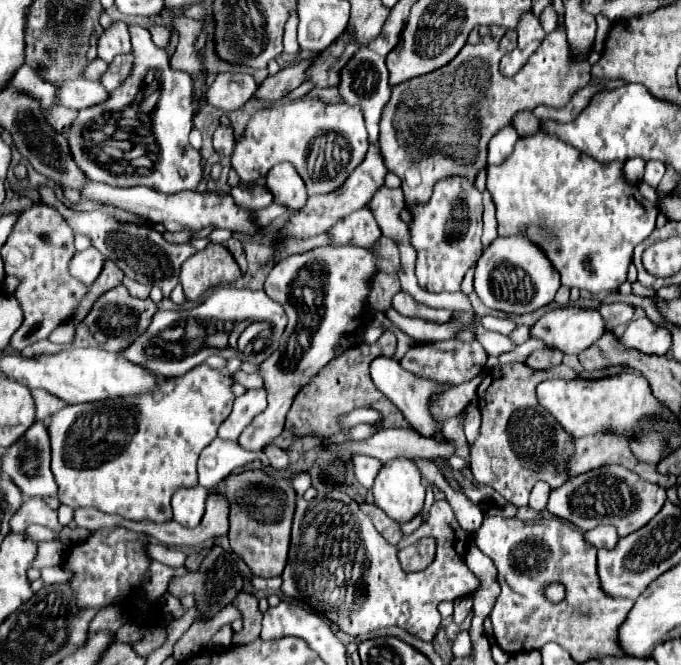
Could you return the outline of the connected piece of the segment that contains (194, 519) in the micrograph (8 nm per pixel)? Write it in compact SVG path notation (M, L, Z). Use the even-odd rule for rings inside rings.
M203 486L179 488L171 500L173 520L187 528L195 528L205 512L205 500L207 500L207 488Z

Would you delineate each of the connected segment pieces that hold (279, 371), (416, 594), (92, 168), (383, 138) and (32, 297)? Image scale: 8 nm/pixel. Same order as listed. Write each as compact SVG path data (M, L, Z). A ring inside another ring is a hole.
M347 244L347 246L321 246L321 248L313 248L309 252L303 252L303 254L291 254L283 262L275 264L275 268L271 270L271 274L265 280L263 290L273 300L283 304L289 322L287 322L287 328L281 336L279 348L267 360L263 360L257 368L259 376L265 382L265 392L267 392L269 404L259 416L253 418L253 422L239 436L239 444L243 448L261 450L267 442L271 442L273 438L277 438L283 432L285 414L289 412L295 396L303 390L303 386L307 386L311 382L313 376L319 374L319 370L329 360L335 358L335 350L339 348L339 342L347 334L353 334L355 330L359 330L361 324L365 324L365 306L369 306L367 296L371 292L371 280L379 272L377 262L379 262L379 256L371 248L359 248L359 246ZM309 280L319 280L319 286L307 284Z
M341 490L327 492L325 496L319 494L309 502L309 506L303 504L295 508L295 512L301 512L295 516L295 520L303 520L303 540L297 538L289 548L281 592L289 598L307 602L313 610L327 616L351 636L397 624L423 640L433 640L441 624L437 604L441 600L467 596L479 584L467 564L463 564L469 534L457 524L447 500L433 502L429 510L429 520L411 536L405 536L397 546L389 544L375 530L369 516L361 512L359 504ZM313 512L321 512L321 516ZM345 526L349 526L349 534L319 534L347 532ZM423 536L431 536L437 540L435 558L425 570L405 572L399 564L397 552Z
M136 25L129 31L135 57L133 74L139 72L145 76L129 76L125 84L111 94L107 104L79 110L79 116L69 130L75 162L89 180L109 186L147 186L161 194L195 190L203 180L203 168L199 150L185 142L189 120L193 120L191 76L183 70L173 70L165 62L165 52L154 44L148 30ZM145 86L147 102L143 98ZM129 106L131 120L125 116ZM123 138L129 138L129 150L123 148Z
M561 26L555 32L545 36L545 40L537 48L537 52L529 58L529 62L519 70L517 76L505 78L499 72L499 60L503 54L511 52L515 46L517 46L517 32L515 30L507 30L499 42L485 40L485 42L475 44L475 46L465 44L463 50L459 52L459 56L455 56L455 60L451 60L451 64L445 64L443 68L439 68L427 76L417 76L415 80L407 80L407 82L391 88L391 92L393 92L391 100L383 108L379 142L381 142L381 156L387 164L387 168L403 180L401 188L405 194L407 208L413 208L415 204L427 204L431 194L433 194L433 186L439 180L445 180L445 178L475 180L479 170L483 170L487 166L487 144L489 144L489 140L501 128L511 124L513 116L517 112L533 110L539 104L549 106L549 108L563 108L571 100L571 96L577 90L585 88L591 80L591 74L589 74L591 66L587 60L581 60L581 62L569 60L569 48L567 48L567 40L563 36ZM439 112L445 114L449 120L437 120ZM413 132L455 132L455 142L445 142L447 138L443 138L441 142L435 142L429 146L429 144L419 142L417 136L421 136L421 134L413 134ZM463 132L469 136L463 138L461 136Z
M37 202L19 214L15 228L1 250L5 274L19 280L15 298L23 310L23 324L11 338L11 346L15 350L21 352L25 346L49 338L59 324L65 324L73 318L81 300L89 292L87 284L69 274L69 264L75 252L75 232L55 206Z

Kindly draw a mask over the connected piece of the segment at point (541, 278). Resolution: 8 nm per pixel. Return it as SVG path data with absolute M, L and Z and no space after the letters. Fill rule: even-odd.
M499 236L491 242L481 258L477 260L475 270L475 292L479 294L481 302L491 310L503 310L509 314L527 314L539 310L541 306L553 302L559 286L561 276L555 272L547 254L527 236Z

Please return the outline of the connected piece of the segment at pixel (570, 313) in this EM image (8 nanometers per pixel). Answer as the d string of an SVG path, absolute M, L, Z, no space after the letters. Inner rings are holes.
M597 295L585 296L573 306L555 306L553 310L545 312L531 326L531 338L541 340L547 348L561 350L565 354L579 354L583 348L589 348L605 332L605 324L599 314L601 299Z

